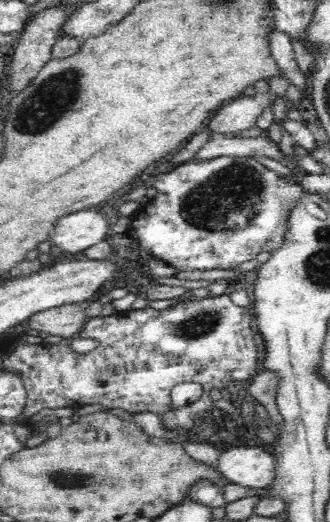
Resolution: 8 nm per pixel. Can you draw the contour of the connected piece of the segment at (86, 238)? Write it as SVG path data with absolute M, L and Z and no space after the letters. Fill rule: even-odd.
M88 208L59 218L49 241L64 252L82 253L104 240L109 240L110 228L104 214Z

